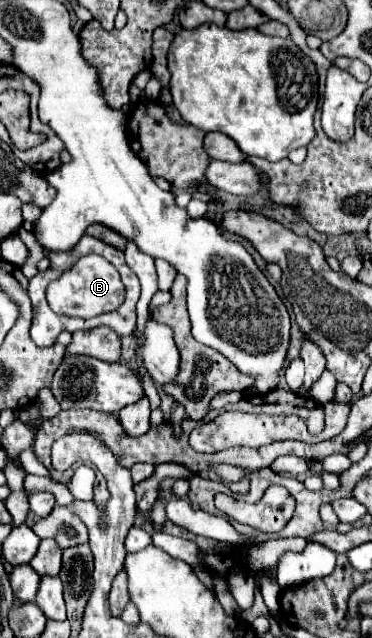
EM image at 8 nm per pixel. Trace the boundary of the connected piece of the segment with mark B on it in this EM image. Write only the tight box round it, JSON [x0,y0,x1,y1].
[47,254,125,318]

